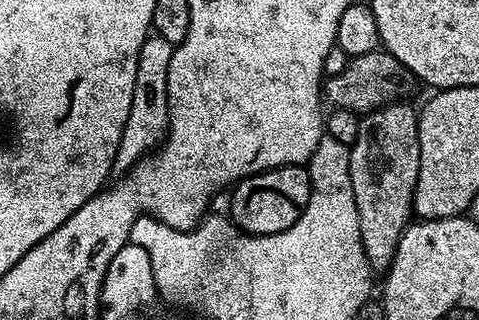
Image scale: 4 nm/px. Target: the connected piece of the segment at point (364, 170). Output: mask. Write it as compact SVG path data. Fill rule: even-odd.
M406 101L390 102L360 117L357 140L351 148L349 176L353 176L353 200L357 200L357 216L361 228L363 252L372 271L386 272L395 261L397 244L413 218L415 204L415 185L421 164L419 147L419 116L416 107L407 106Z

